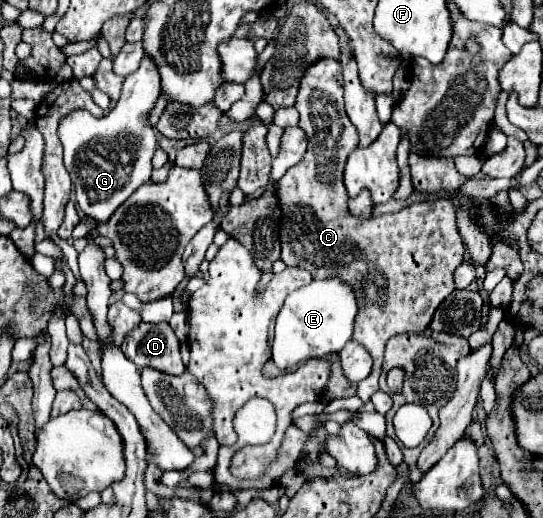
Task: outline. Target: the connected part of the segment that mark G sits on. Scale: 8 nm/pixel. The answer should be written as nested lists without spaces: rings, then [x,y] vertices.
[[[144,57],[136,73],[130,73],[130,77],[124,79],[122,97],[110,113],[96,119],[90,111],[76,109],[58,125],[58,137],[64,147],[64,165],[74,181],[78,207],[98,223],[106,223],[118,205],[150,181],[156,135],[148,117],[160,93],[158,65],[152,65],[150,57]]]

